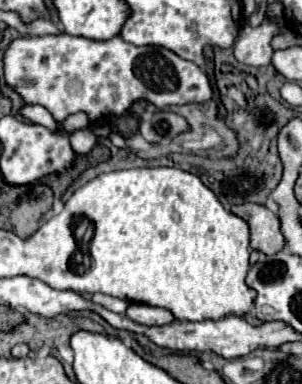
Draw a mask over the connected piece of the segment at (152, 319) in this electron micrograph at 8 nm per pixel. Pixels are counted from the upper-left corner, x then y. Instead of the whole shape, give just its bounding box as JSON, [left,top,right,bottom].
[127,304,175,326]

